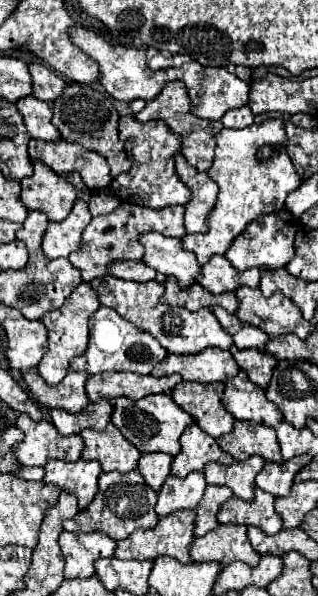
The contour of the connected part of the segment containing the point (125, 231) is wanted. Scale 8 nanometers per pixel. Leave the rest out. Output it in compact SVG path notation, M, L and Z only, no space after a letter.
M120 203L120 207L116 207L112 213L102 215L102 217L94 217L90 221L90 225L84 229L82 233L82 249L70 253L68 261L80 269L82 279L84 281L92 281L96 277L106 275L108 265L116 259L134 259L140 261L142 253L130 253L130 247L138 247L138 235L140 233L148 233L148 231L158 231L162 235L170 235L170 237L184 237L186 229L184 229L184 207L182 205L174 205L174 207L166 207L166 209L146 209L142 205L136 203Z

